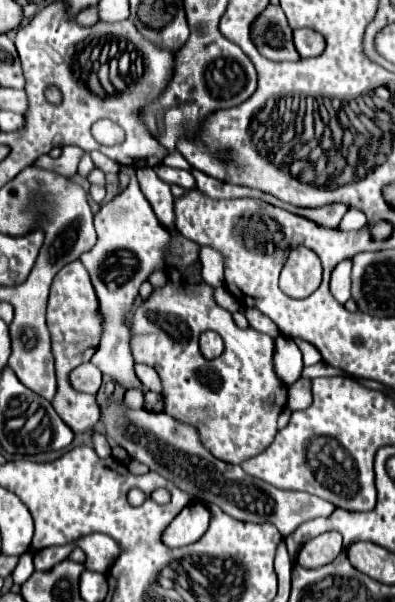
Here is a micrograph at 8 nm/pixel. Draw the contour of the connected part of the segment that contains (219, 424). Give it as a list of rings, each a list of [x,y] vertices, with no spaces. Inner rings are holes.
[[[171,232],[171,242],[169,242],[169,250],[167,250],[167,262],[169,262],[169,270],[167,270],[167,282],[165,282],[165,286],[155,288],[155,290],[151,292],[151,296],[149,296],[147,300],[143,300],[143,302],[137,306],[135,314],[133,314],[133,320],[131,320],[131,342],[129,342],[129,344],[131,344],[131,354],[133,354],[133,358],[135,358],[135,362],[145,362],[145,364],[149,364],[149,366],[153,366],[153,368],[157,370],[157,374],[159,374],[159,378],[161,378],[161,386],[163,386],[163,390],[161,390],[161,396],[163,396],[163,402],[165,402],[163,412],[169,414],[169,416],[173,416],[175,420],[181,420],[181,422],[185,422],[185,424],[195,426],[195,428],[199,430],[199,438],[201,438],[203,446],[207,446],[209,452],[211,452],[215,458],[221,458],[223,462],[231,462],[231,464],[241,464],[241,462],[245,462],[245,460],[249,460],[249,458],[253,458],[253,456],[261,454],[261,452],[273,442],[273,438],[275,438],[275,434],[277,434],[277,418],[279,418],[279,414],[283,412],[283,408],[285,408],[285,404],[287,404],[287,386],[283,386],[283,382],[277,378],[277,374],[275,374],[275,370],[273,370],[275,340],[273,340],[271,336],[263,334],[263,332],[253,330],[253,328],[245,328],[245,330],[243,330],[243,328],[235,326],[235,322],[233,322],[233,318],[231,318],[231,312],[227,312],[225,308],[221,308],[221,306],[215,302],[215,298],[213,298],[213,288],[201,278],[201,272],[193,270],[193,264],[199,264],[199,244],[183,238],[179,232]],[[205,330],[215,330],[215,332],[219,332],[219,334],[223,336],[223,340],[225,340],[225,350],[223,350],[223,354],[217,356],[217,358],[213,358],[213,360],[207,360],[207,358],[199,352],[199,344],[197,344],[197,342],[199,342],[199,334],[205,332]]]

